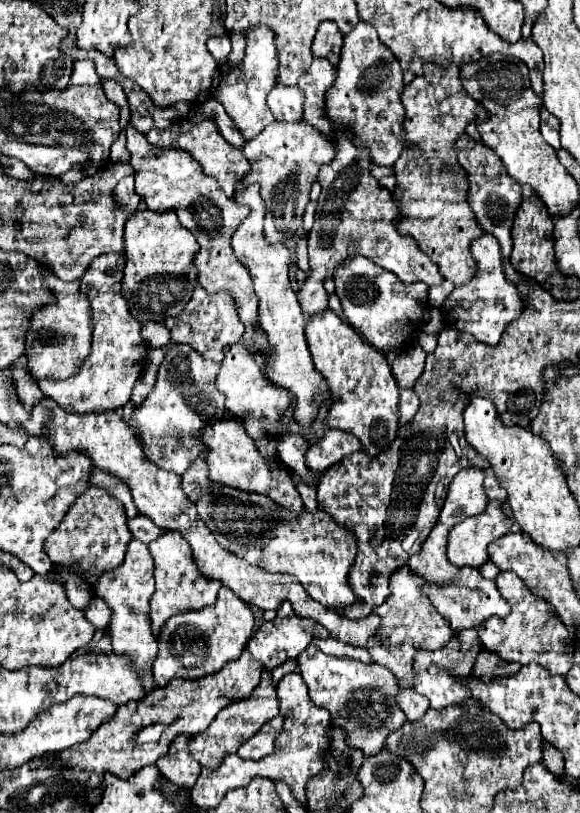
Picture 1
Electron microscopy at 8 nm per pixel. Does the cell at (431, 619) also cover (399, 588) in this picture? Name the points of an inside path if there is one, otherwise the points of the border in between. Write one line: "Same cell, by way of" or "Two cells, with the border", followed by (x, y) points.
Same cell, by way of (415, 601)

